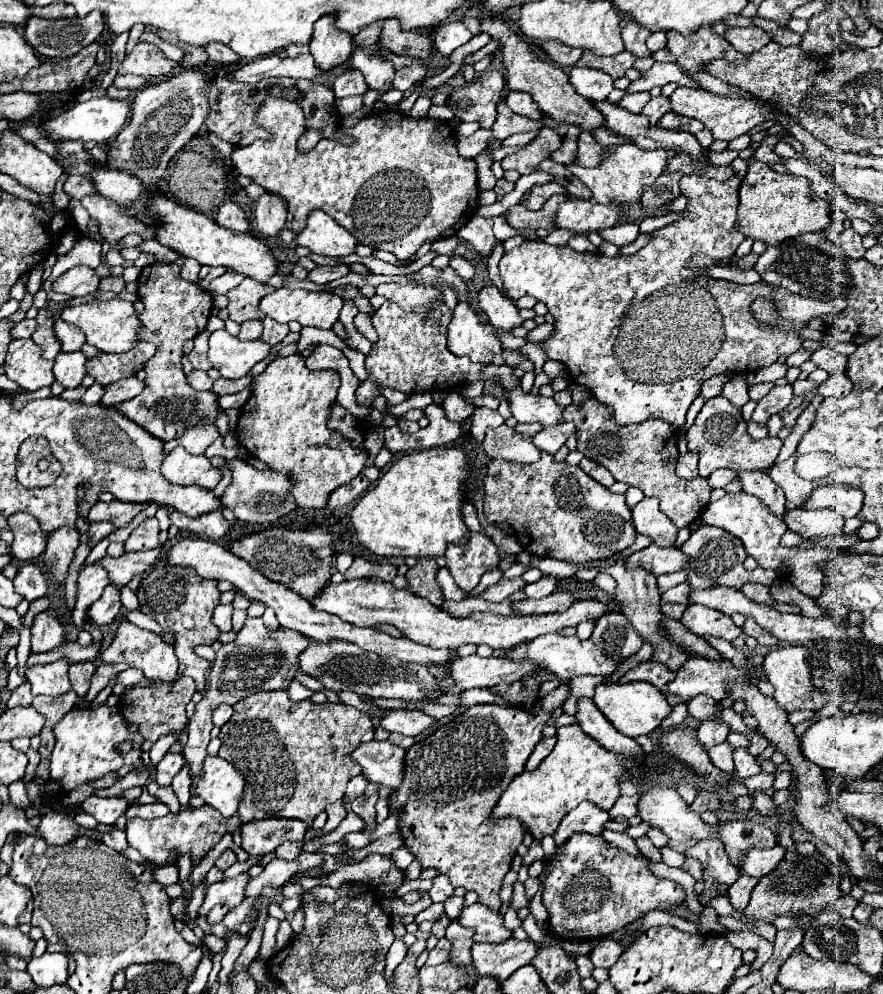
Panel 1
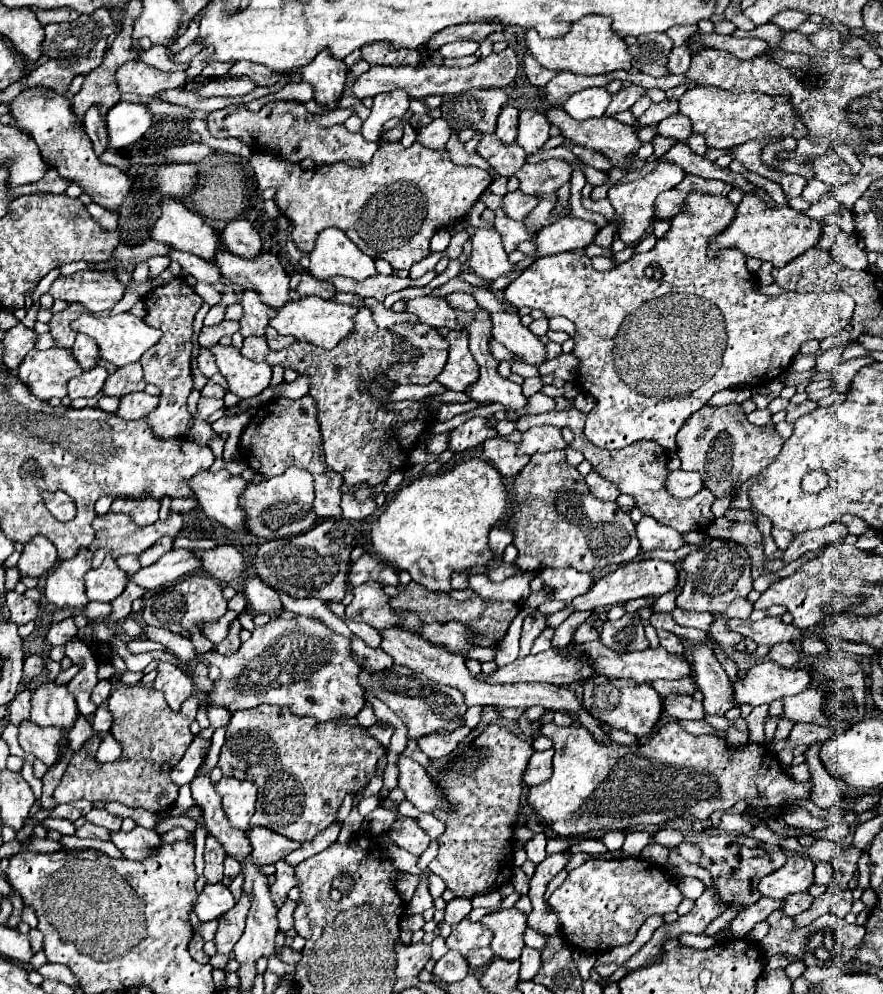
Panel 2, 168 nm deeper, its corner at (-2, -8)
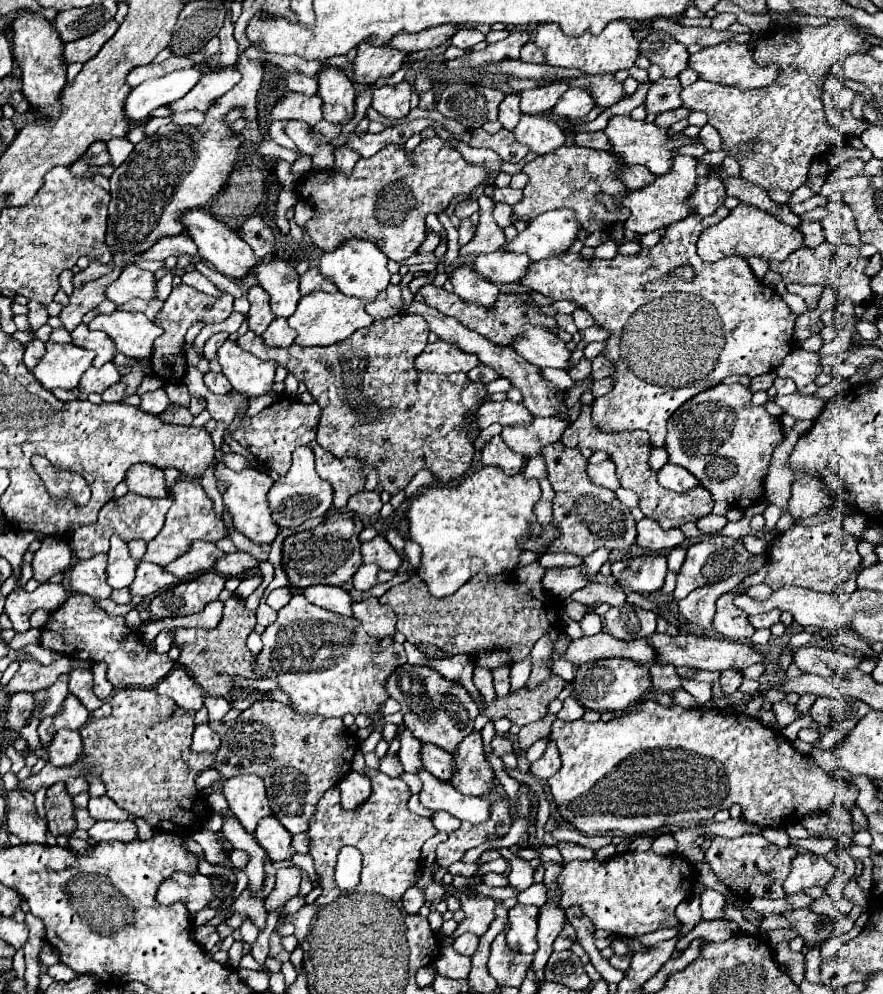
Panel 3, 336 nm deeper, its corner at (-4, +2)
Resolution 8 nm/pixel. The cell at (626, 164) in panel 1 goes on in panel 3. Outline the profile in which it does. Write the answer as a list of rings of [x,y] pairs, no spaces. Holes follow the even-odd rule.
[[[675,156],[671,162],[671,170],[663,176],[657,176],[653,184],[647,184],[639,190],[629,190],[621,204],[631,210],[631,216],[625,220],[625,228],[635,234],[647,234],[653,230],[667,228],[673,222],[685,218],[691,210],[685,206],[685,198],[695,190],[695,158],[693,156]]]

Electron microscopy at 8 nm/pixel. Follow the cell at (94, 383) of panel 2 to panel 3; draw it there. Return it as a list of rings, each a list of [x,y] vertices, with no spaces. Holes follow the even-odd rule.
[[[107,362],[107,364],[103,364],[101,368],[89,368],[83,376],[81,376],[81,380],[79,380],[79,392],[85,392],[85,394],[91,394],[91,392],[103,392],[105,388],[109,388],[109,386],[113,386],[113,384],[117,384],[119,382],[119,370],[117,370],[117,366],[113,364],[113,362]]]

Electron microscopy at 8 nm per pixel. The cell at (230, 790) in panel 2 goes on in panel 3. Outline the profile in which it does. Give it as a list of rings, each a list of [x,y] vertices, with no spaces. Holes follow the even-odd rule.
[[[241,774],[223,782],[223,794],[231,812],[247,832],[255,832],[257,820],[271,814],[263,780],[255,774]]]

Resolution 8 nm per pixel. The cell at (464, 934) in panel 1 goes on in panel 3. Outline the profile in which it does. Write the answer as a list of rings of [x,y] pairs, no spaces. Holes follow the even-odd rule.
[[[493,898],[463,900],[461,910],[465,912],[465,920],[459,922],[457,930],[451,936],[457,938],[465,932],[473,932],[477,936],[483,936],[487,932],[489,924],[495,920],[495,906],[497,906],[497,902]]]

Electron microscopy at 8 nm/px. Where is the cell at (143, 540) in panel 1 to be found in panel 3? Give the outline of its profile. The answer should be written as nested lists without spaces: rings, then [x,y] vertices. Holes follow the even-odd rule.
[[[179,480],[171,488],[169,494],[171,494],[171,498],[175,502],[167,512],[167,520],[165,520],[165,526],[161,528],[161,532],[153,540],[147,542],[147,554],[143,558],[145,562],[153,562],[153,564],[159,564],[159,566],[165,566],[171,560],[185,554],[193,540],[217,542],[217,540],[221,540],[225,536],[225,526],[215,516],[215,512],[211,508],[213,502],[205,496],[205,490],[201,488],[201,484],[197,480]]]

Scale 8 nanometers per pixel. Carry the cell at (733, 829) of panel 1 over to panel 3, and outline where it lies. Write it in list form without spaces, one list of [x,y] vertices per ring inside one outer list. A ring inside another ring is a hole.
[[[743,834],[739,838],[715,836],[711,848],[705,854],[705,860],[713,868],[717,878],[739,900],[751,900],[755,896],[761,896],[761,898],[783,898],[785,892],[783,892],[781,884],[789,874],[791,858],[795,854],[797,854],[797,850],[793,846],[779,848],[779,846],[767,842],[761,834]]]

